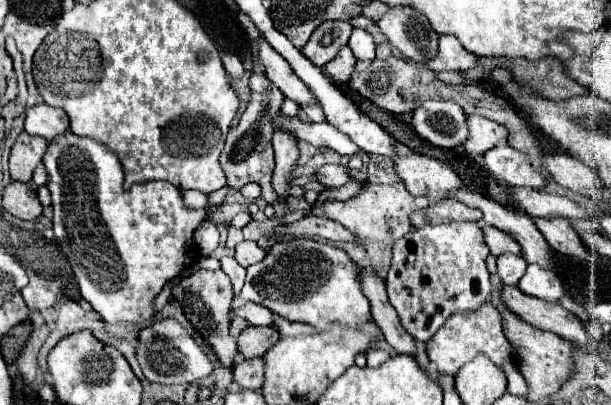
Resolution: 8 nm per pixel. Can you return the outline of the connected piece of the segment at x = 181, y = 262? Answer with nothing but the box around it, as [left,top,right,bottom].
[44,131,206,323]

